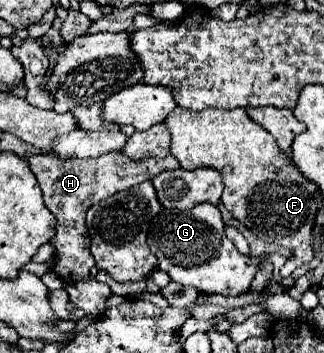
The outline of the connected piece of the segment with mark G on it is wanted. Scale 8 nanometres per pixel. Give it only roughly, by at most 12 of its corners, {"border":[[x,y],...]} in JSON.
{"border":[[213,204],[161,210],[159,268],[199,292],[239,296],[259,260],[237,252]]}

